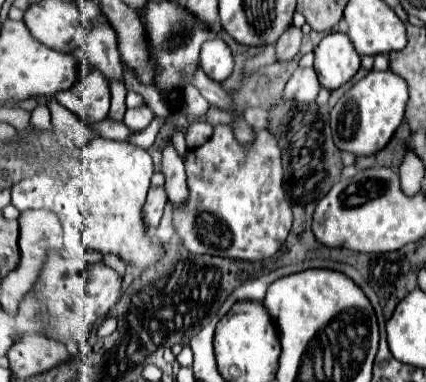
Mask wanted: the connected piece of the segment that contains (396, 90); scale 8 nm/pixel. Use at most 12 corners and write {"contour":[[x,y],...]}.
{"contour":[[369,71],[333,107],[333,141],[369,157],[403,121],[405,79]]}

